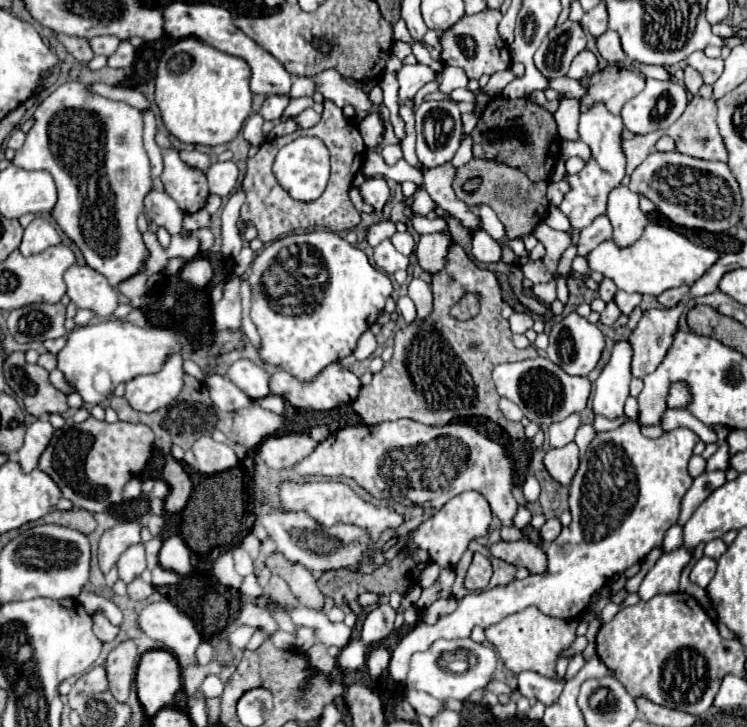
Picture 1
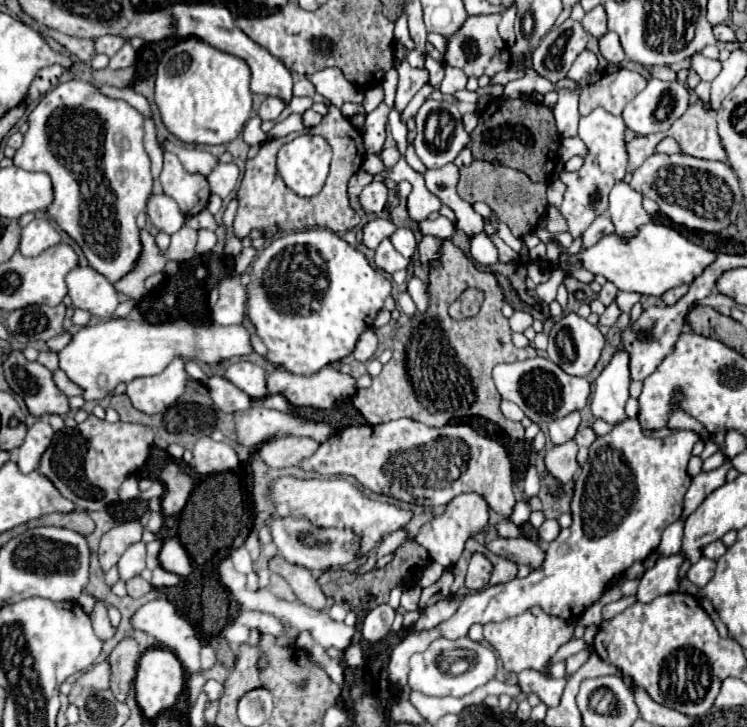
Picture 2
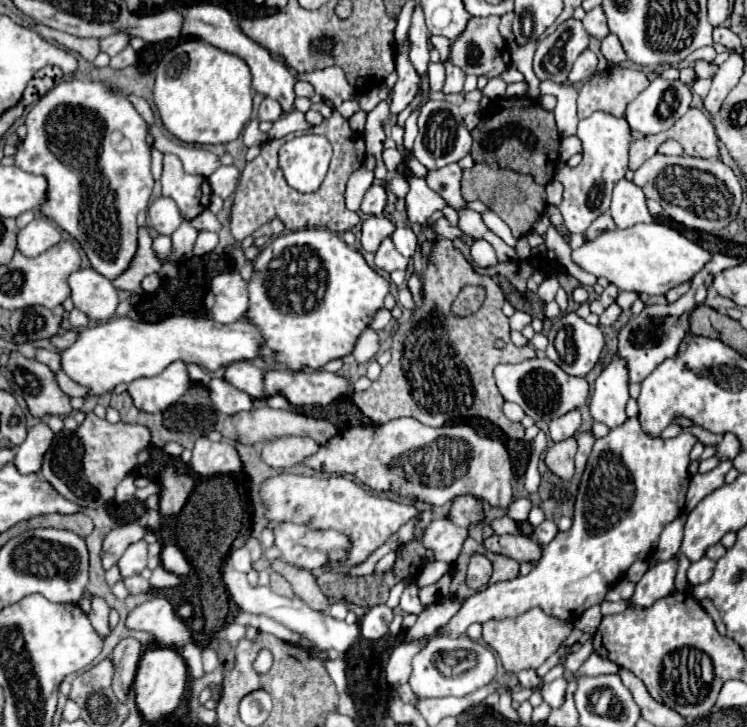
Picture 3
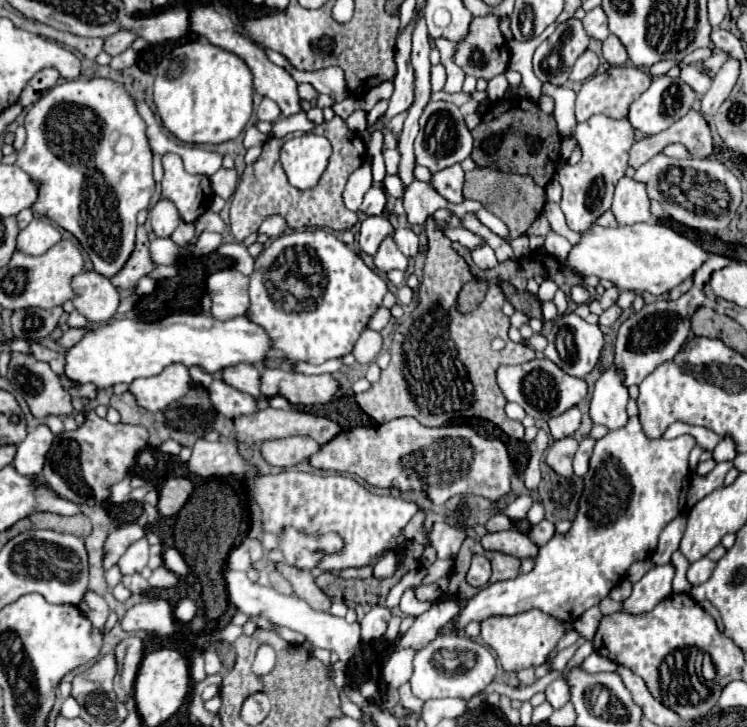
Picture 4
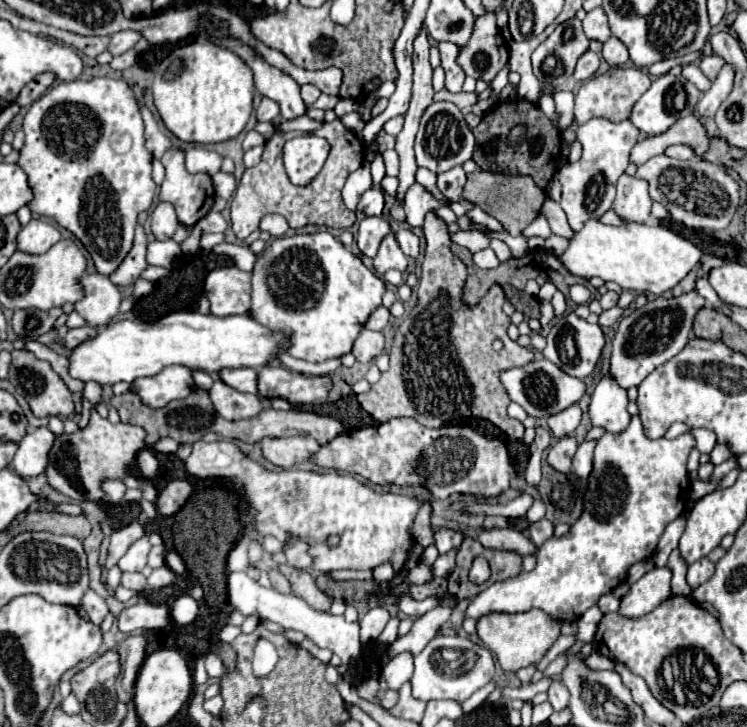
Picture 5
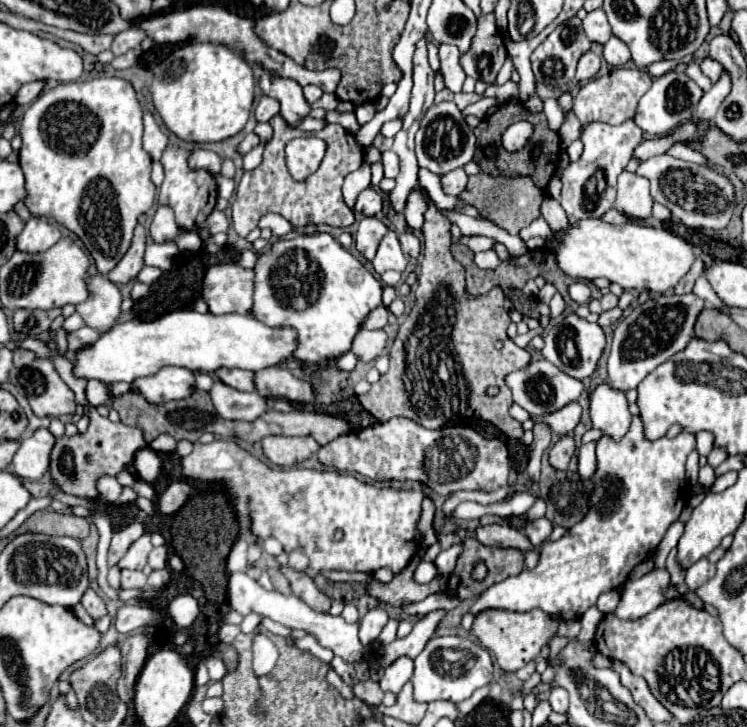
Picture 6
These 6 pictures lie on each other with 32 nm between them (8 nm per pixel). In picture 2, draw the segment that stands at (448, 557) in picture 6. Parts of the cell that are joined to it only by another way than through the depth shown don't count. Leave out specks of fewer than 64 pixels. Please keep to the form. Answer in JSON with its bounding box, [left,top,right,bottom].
[418,562,444,588]

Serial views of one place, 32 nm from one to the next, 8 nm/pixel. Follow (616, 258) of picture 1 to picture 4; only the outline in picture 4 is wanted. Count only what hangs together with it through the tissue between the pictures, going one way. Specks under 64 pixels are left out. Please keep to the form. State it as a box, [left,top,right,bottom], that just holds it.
[568,224,708,294]

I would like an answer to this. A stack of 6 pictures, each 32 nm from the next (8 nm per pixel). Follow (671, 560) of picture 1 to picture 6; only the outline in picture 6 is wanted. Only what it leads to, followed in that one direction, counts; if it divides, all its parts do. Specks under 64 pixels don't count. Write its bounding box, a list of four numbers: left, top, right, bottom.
[616,570,670,620]

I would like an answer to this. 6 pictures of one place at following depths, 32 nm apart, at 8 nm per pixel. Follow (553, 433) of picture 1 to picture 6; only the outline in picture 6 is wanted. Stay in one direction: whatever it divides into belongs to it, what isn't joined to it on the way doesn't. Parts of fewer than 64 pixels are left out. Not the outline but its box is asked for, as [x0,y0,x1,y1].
[544,402,580,436]

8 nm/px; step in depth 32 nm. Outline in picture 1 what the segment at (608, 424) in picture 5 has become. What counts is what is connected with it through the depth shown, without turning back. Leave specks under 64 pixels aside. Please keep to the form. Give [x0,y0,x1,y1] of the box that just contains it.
[594,338,632,418]

